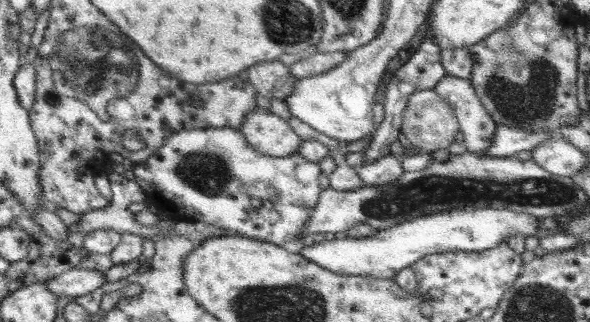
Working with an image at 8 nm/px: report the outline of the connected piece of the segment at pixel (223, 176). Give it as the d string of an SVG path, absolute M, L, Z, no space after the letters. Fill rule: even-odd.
M242 128L180 130L178 134L172 134L164 146L158 146L142 166L148 170L148 174L140 174L142 188L148 192L148 196L174 204L178 216L188 218L190 222L202 220L206 224L218 224L228 228L232 234L242 234L242 238L272 242L278 246L298 240L298 234L310 222L322 192L332 188L332 180L330 176L322 174L320 164L310 162L300 154L290 158L266 156L250 144ZM270 186L278 190L278 200L274 202L268 200Z

